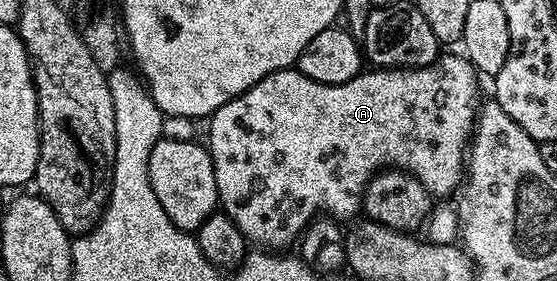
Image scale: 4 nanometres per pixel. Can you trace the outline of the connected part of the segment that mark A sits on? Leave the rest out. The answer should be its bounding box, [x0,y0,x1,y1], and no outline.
[208,54,480,253]

